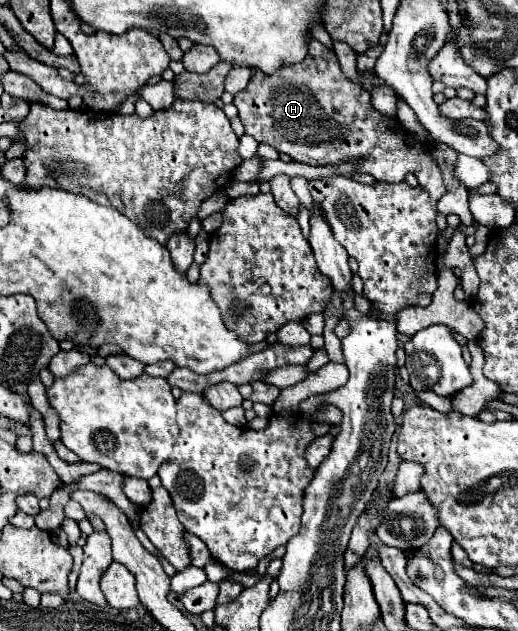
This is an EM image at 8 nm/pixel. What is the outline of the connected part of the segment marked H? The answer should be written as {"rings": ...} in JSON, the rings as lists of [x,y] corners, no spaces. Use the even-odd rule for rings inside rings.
{"rings":[[[308,36],[308,54],[302,62],[278,68],[272,76],[262,70],[254,70],[250,84],[234,96],[234,106],[238,108],[246,134],[258,142],[270,144],[280,154],[288,154],[296,162],[312,166],[356,162],[358,174],[372,174],[380,182],[402,182],[406,174],[414,174],[420,188],[430,194],[432,204],[436,204],[446,192],[442,170],[432,156],[432,148],[408,132],[394,116],[378,112],[370,102],[370,92],[344,76],[334,50],[326,48],[312,36]]]}

